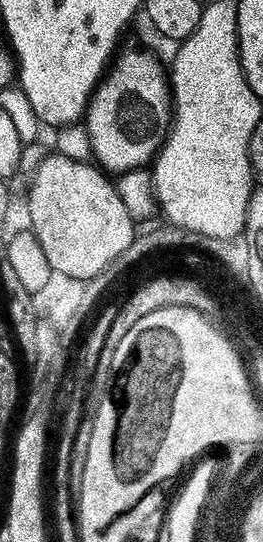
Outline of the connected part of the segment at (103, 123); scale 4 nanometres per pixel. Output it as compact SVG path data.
M119 49L115 53L102 81L94 88L90 103L86 105L84 131L90 141L90 153L93 161L103 171L115 170L115 175L126 173L138 167L145 167L157 155L166 139L172 119L171 85L168 70L160 59L146 50Z

